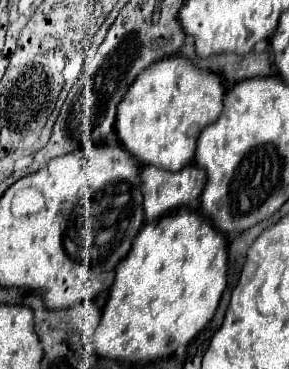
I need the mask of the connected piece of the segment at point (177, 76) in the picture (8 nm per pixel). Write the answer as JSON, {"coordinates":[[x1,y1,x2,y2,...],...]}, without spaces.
{"coordinates":[[169,56,147,66,131,84,127,96,123,96,119,104,115,130,127,152,131,152,131,156,135,156,141,164,155,164,157,168,177,172,179,168,183,168,193,160,197,134,207,124,215,122,219,112,223,110,223,98,225,98,225,88,219,74,195,68,195,64,185,56]]}

